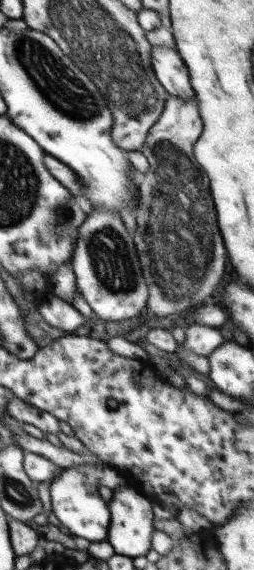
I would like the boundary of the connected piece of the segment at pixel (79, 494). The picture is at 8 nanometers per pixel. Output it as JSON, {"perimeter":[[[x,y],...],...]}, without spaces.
{"perimeter":[[[82,463],[75,467],[61,469],[50,485],[51,511],[65,527],[69,527],[71,535],[84,537],[90,542],[107,539],[107,527],[111,521],[109,505],[99,495],[98,487],[104,485],[114,491],[121,486],[129,486],[129,479],[116,469],[103,467],[95,463]]]}

